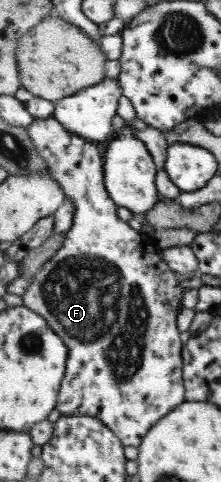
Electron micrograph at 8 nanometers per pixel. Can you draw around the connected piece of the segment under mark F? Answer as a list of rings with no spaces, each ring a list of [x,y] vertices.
[[[54,117],[50,119],[36,119],[33,124],[27,128],[29,136],[32,138],[34,145],[42,154],[42,157],[48,162],[48,169],[52,173],[54,179],[62,183],[62,189],[65,190],[66,198],[73,201],[76,211],[74,214],[74,223],[67,232],[66,242],[56,252],[56,255],[47,261],[40,269],[39,272],[33,277],[32,283],[26,288],[24,294],[21,296],[23,304],[39,313],[50,323],[50,326],[56,330],[57,334],[65,341],[69,348],[69,361],[65,379],[61,383],[61,395],[57,403],[57,409],[64,416],[92,416],[98,417],[102,420],[126,445],[139,446],[142,440],[145,439],[147,433],[168,413],[174,411],[180,404],[184,404],[186,399],[185,388],[185,358],[184,345],[180,339],[180,331],[178,331],[178,313],[184,307],[182,300],[185,299],[186,289],[180,285],[180,280],[174,278],[176,271],[170,266],[169,262],[165,260],[165,247],[160,248],[158,245],[152,246],[146,231],[136,231],[128,225],[126,221],[122,221],[118,217],[117,202],[110,197],[109,190],[106,188],[104,160],[100,157],[100,149],[94,145],[94,142],[85,140],[83,137],[69,132],[65,125]]]

